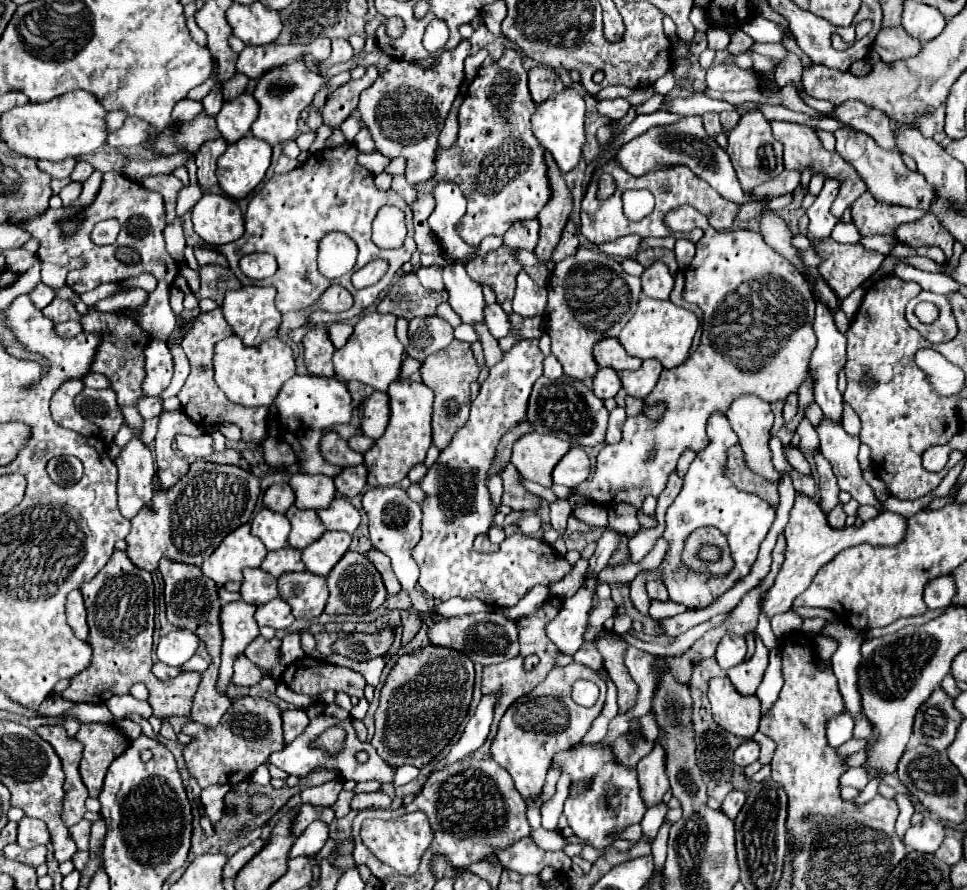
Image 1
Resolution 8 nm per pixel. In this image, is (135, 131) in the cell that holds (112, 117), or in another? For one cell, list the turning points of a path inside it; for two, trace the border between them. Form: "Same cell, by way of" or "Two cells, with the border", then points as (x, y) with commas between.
Two cells, with the border (108, 135), (111, 135), (113, 132), (115, 132), (115, 130), (118, 130), (125, 123), (125, 120), (128, 117)

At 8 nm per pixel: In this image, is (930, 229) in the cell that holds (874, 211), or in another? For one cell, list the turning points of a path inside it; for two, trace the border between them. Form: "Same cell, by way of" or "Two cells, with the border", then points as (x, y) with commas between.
Two cells, with the border (894, 235), (896, 229), (901, 224), (911, 223), (912, 221), (918, 220), (919, 218), (922, 218), (926, 213)

